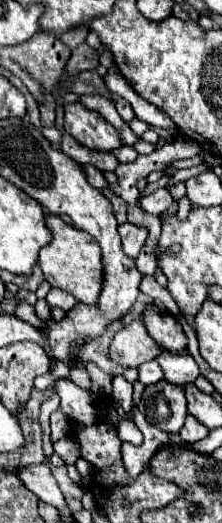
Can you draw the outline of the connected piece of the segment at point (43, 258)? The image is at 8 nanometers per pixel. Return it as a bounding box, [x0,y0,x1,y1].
[38,214,102,304]

